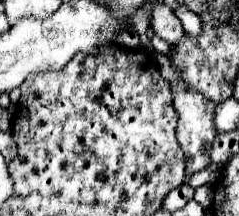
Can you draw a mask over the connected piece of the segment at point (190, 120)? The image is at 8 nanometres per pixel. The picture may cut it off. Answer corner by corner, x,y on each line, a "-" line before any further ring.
156,53
156,61
160,65
160,71
166,75
166,79
172,81
172,91
174,91
174,107
180,115
178,121
178,129
176,129
176,139
180,143
180,149
184,153
184,161
186,161
186,177
190,177
196,171
202,171
210,165
210,147
214,137
218,135
216,127
214,127
214,105
208,103
208,99
202,99
202,95
198,95
196,91
186,91
186,87
182,87
182,83
178,83
178,71
174,71
174,67
170,67
170,59
166,59
166,55

